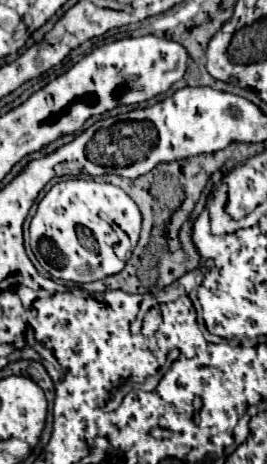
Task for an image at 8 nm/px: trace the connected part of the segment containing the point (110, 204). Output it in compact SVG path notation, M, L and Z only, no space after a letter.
M82 178L62 180L54 184L38 204L30 222L30 248L54 280L94 282L118 274L126 264L114 254L118 236L112 224L122 228L130 242L138 242L140 222L142 214L136 202L122 188Z

